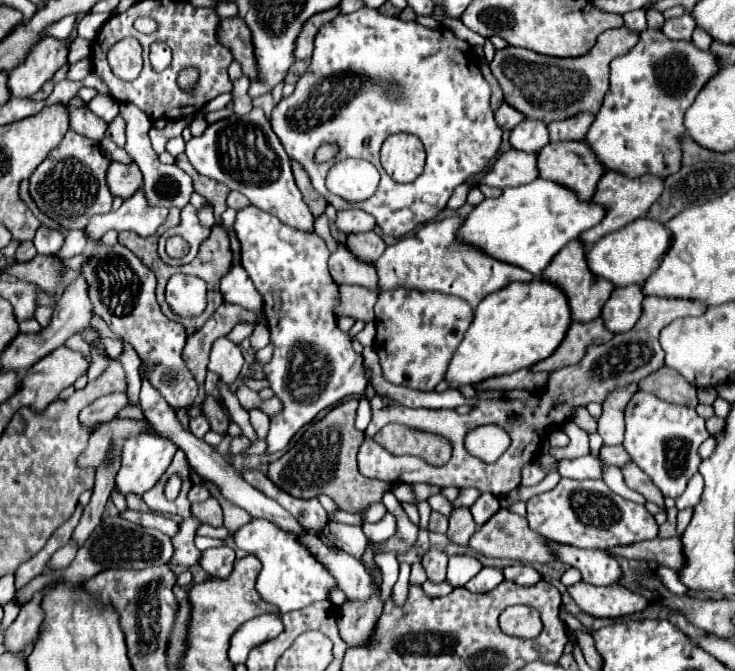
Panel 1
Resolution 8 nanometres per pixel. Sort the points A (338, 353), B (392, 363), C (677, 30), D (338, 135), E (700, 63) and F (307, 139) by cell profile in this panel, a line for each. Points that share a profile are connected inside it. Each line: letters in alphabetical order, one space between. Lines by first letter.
A
B
C
D F
E

